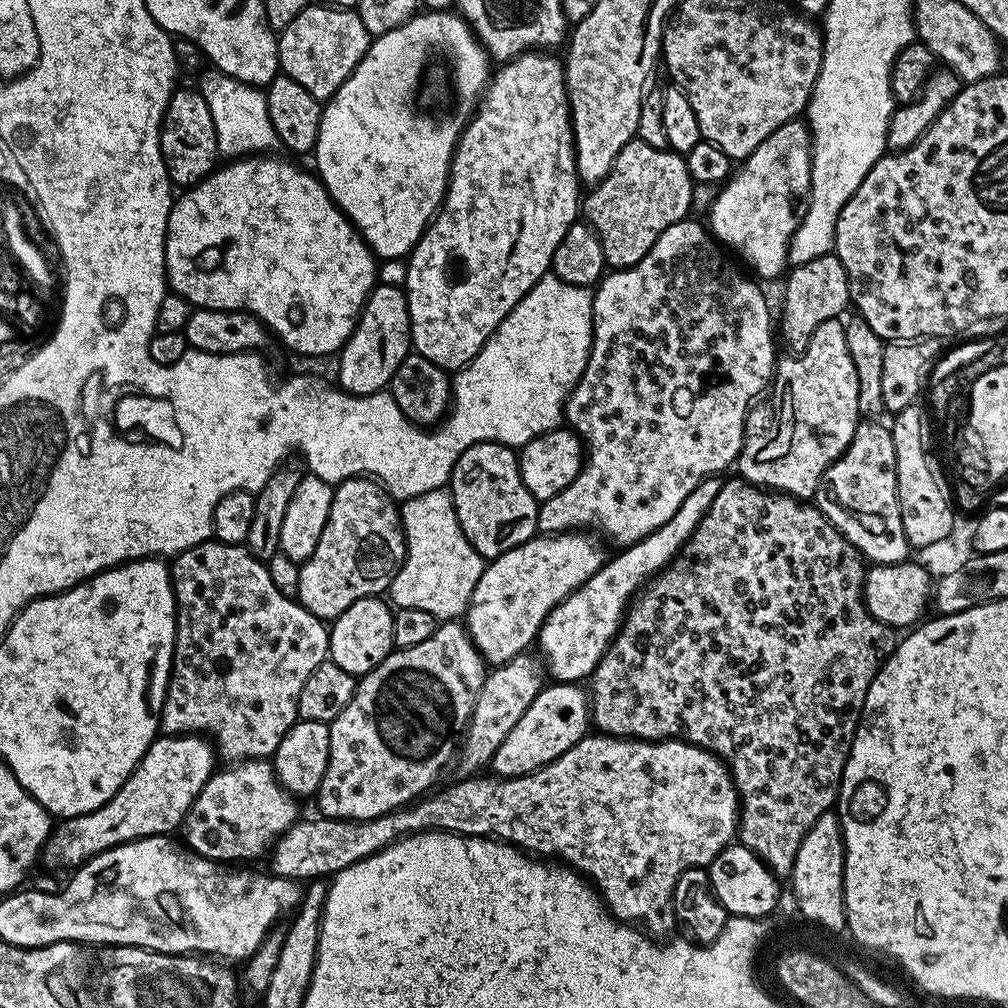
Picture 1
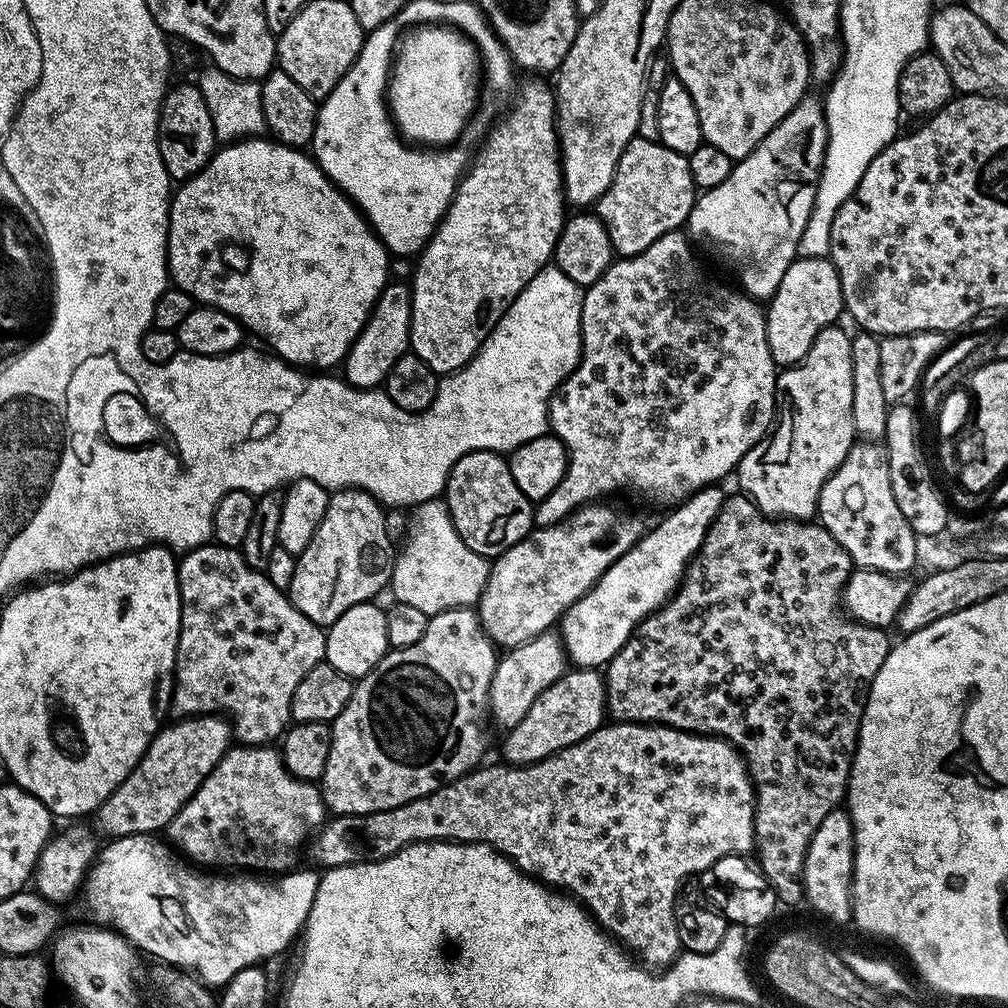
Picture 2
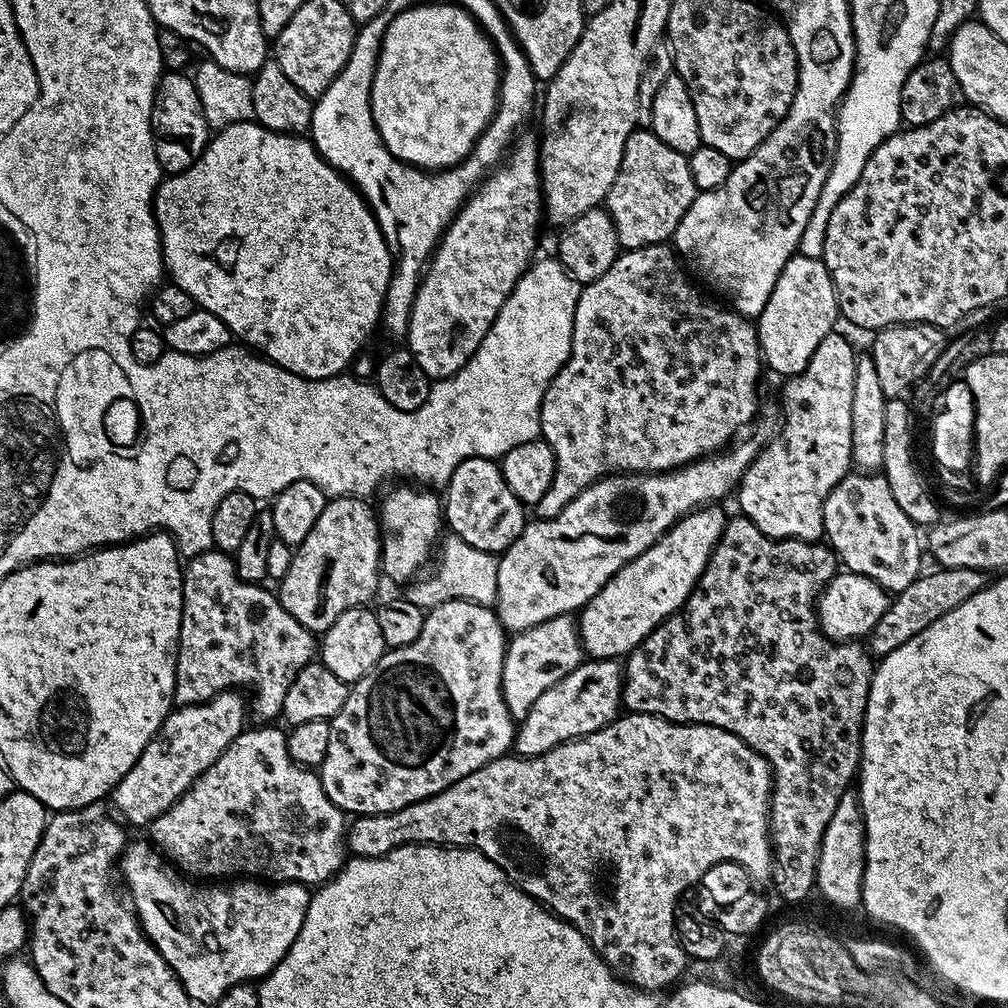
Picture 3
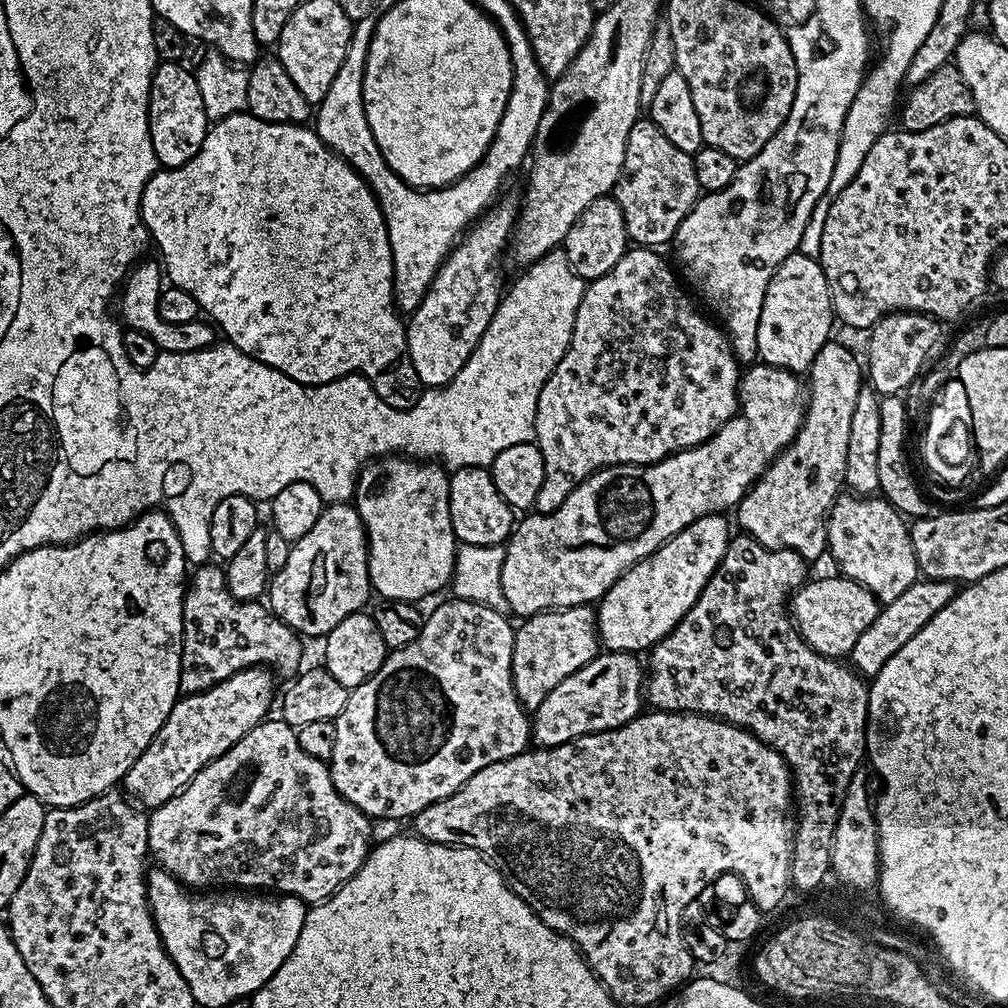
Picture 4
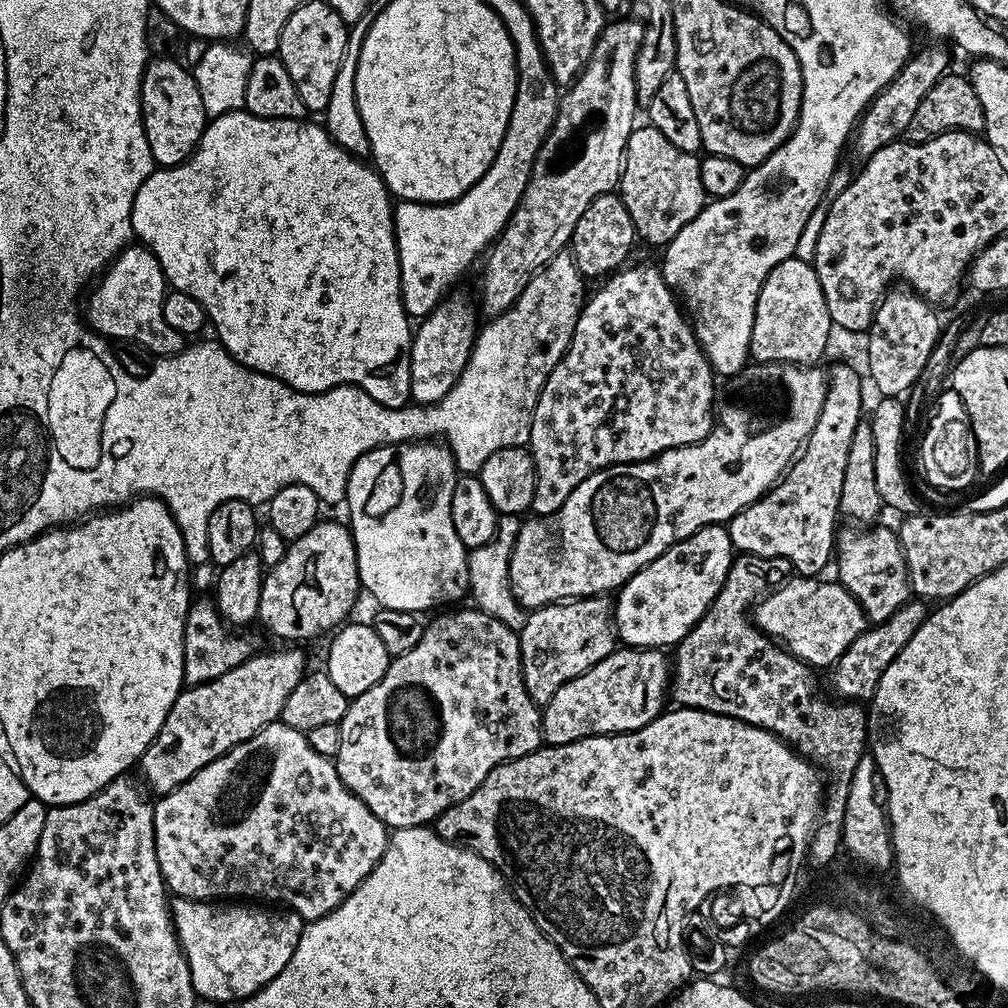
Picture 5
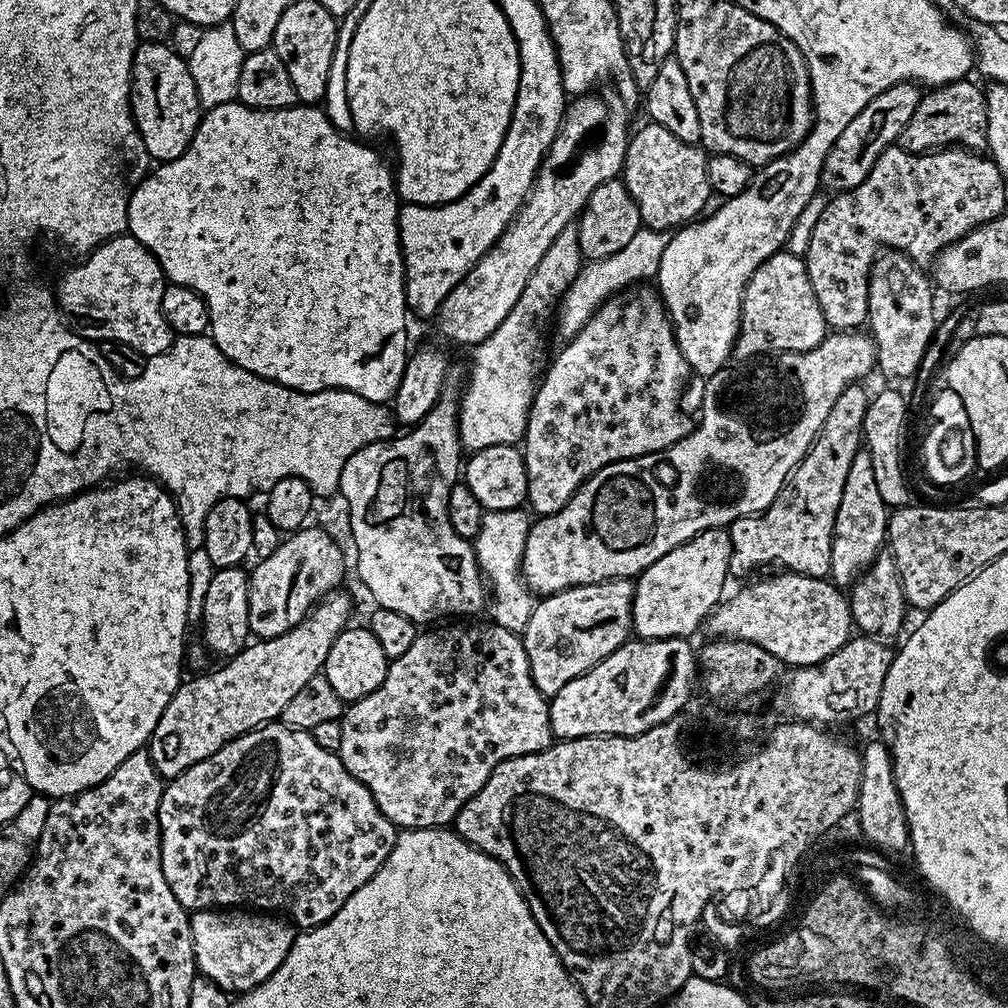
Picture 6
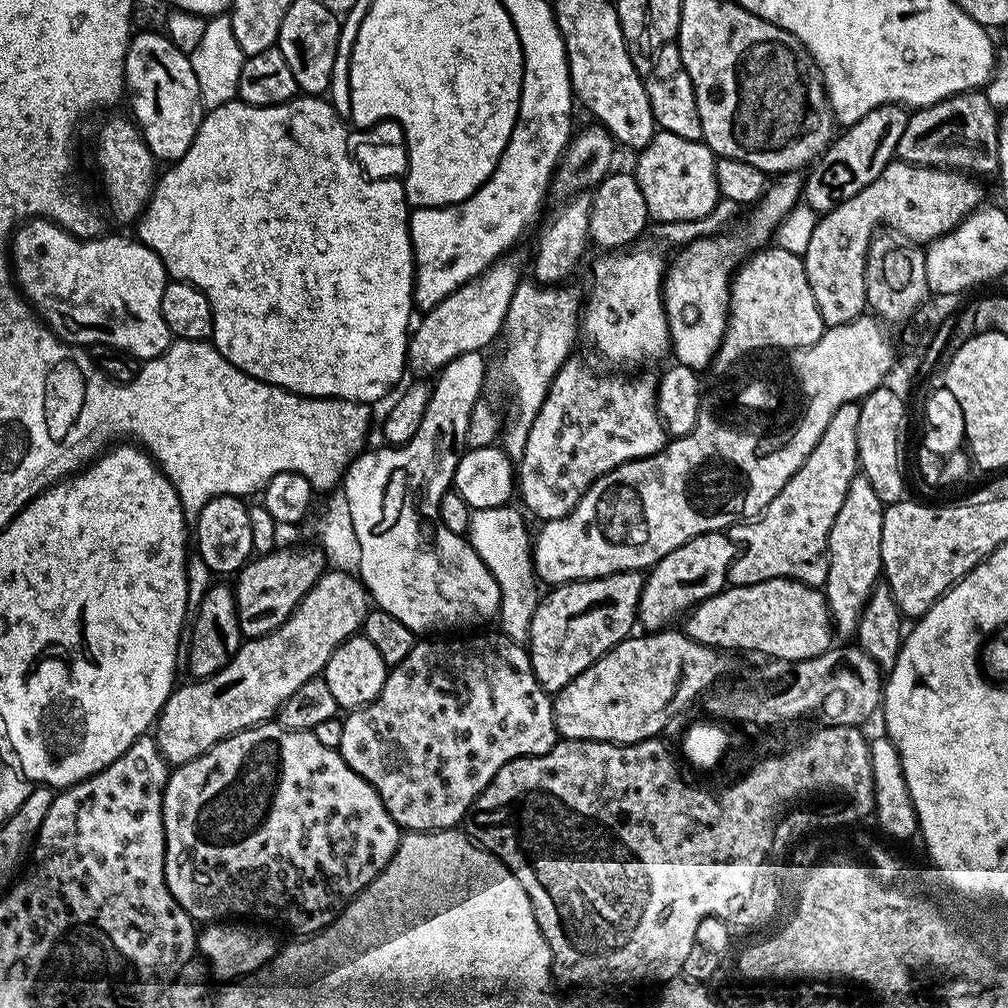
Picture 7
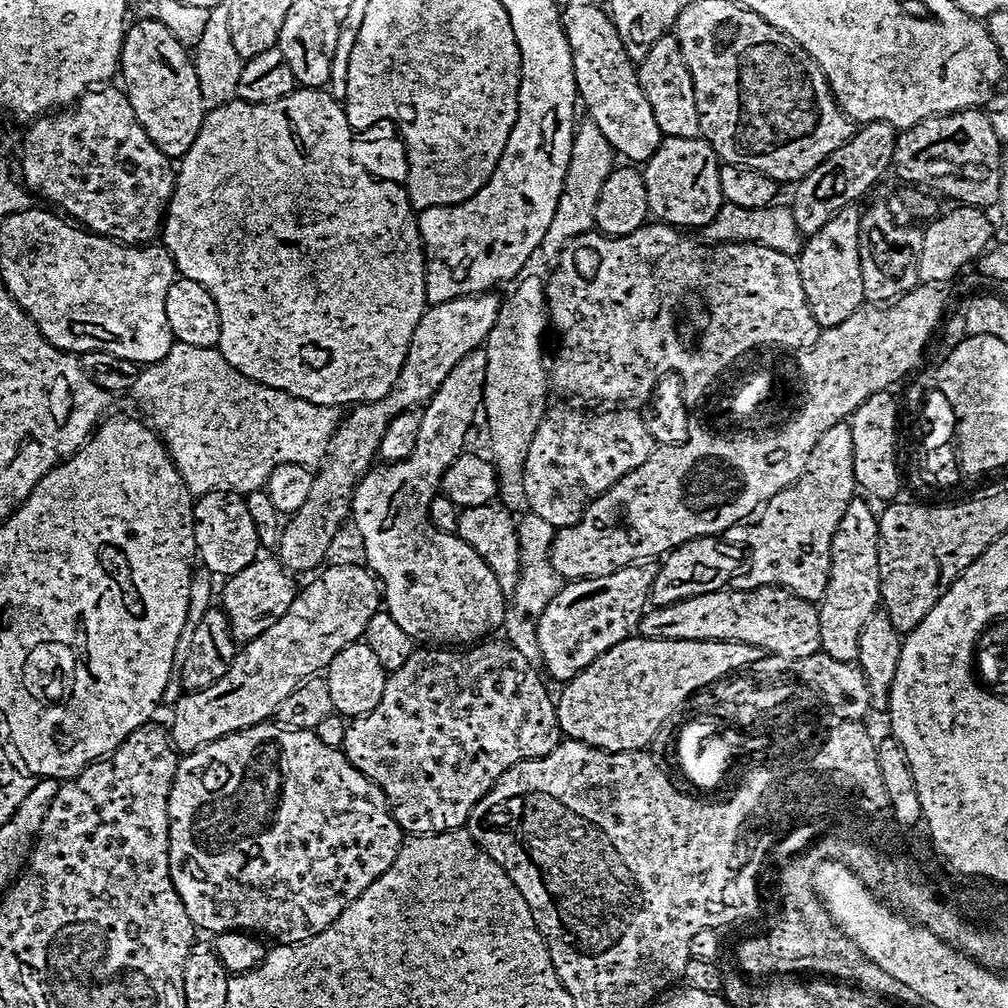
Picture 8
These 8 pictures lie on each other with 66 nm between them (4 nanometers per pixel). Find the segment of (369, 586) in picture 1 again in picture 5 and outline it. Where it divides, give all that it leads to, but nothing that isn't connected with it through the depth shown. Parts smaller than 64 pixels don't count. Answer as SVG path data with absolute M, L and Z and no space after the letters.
M324 518L310 530L306 530L302 538L291 541L285 547L284 557L282 562L278 562L278 566L265 571L258 602L260 611L258 620L274 635L288 640L284 642L300 642L296 640L308 640L311 636L322 635L323 632L331 633L337 626L343 625L351 617L348 615L351 614L359 596L362 596L362 589L356 561L356 544L352 541L351 527L347 523L339 524L336 520Z

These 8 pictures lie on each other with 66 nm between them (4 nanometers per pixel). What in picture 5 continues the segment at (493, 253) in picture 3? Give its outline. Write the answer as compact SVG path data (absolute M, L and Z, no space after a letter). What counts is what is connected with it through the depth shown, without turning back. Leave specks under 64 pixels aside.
M452 294L441 300L432 313L419 321L420 328L418 324L412 338L410 358L412 400L417 405L438 404L456 385L462 370L467 366L478 331L478 308L473 301L472 304L466 297Z

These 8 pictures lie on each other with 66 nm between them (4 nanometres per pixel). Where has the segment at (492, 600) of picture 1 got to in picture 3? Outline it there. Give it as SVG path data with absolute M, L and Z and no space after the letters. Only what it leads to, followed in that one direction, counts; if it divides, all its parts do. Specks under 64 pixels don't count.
M752 440L735 444L719 454L703 457L670 472L625 472L604 476L582 490L582 494L578 494L562 514L549 520L529 519L522 534L518 534L516 541L498 556L494 611L501 626L515 634L530 630L550 618L575 613L588 604L590 598L594 598L594 594L598 594L598 590L602 590L602 586L606 586L609 578L622 570L624 564L629 564L638 558L638 554L654 546L654 542L658 542L658 538L677 520L705 504L723 501L723 496L739 485L758 451L758 444Z

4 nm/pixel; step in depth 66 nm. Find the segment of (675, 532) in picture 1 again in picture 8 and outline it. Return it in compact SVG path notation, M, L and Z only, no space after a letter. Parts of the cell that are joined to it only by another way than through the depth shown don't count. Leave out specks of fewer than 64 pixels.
M699 536L696 540L688 540L685 544L679 544L677 548L673 548L663 557L664 565L656 568L651 603L656 606L673 604L679 600L694 598L694 594L721 591L737 571L736 560L727 550L729 551L716 536Z

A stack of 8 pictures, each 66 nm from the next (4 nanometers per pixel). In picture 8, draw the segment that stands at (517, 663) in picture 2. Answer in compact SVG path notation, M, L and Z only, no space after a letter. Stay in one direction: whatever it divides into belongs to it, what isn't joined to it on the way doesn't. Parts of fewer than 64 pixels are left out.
M651 563L628 564L625 568L614 570L605 576L588 576L584 580L573 580L557 590L549 604L535 617L538 638L538 650L542 652L544 672L549 677L567 682L573 680L583 668L590 666L606 650L618 642L633 635L650 604L652 583L656 577L656 568Z

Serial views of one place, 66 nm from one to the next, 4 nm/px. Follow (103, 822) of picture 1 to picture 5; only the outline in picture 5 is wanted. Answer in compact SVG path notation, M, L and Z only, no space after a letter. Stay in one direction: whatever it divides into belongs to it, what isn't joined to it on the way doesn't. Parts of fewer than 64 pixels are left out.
M288 646L285 652L264 652L252 655L234 670L205 684L188 686L174 702L162 730L138 761L144 780L156 794L172 792L186 782L202 766L226 754L235 744L249 740L258 730L279 721L280 711L290 698L290 690L305 675L304 656L299 647Z

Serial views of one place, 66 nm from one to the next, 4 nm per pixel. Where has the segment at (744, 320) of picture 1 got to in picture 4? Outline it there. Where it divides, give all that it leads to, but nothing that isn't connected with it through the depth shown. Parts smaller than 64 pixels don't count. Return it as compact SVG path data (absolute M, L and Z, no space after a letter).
M632 246L624 256L602 278L591 281L584 289L584 297L578 306L576 325L572 331L572 341L558 366L546 378L542 386L542 394L538 394L538 410L536 411L536 435L534 443L542 450L542 458L546 466L546 478L542 478L542 486L538 490L535 511L557 512L566 502L566 498L586 478L590 478L599 468L608 468L612 464L656 464L667 456L682 452L686 448L698 448L715 436L719 428L738 412L738 393L742 379L742 364L737 360L732 341L728 339L723 327L711 324L702 313L696 309L697 301L684 293L685 285L681 277L659 256L659 251L648 246Z

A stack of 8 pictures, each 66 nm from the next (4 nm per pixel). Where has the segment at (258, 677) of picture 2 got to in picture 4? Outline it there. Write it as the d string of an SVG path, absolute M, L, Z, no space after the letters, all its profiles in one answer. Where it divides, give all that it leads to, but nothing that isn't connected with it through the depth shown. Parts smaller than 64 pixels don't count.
M219 563L199 565L193 572L196 573L193 576L191 573L186 584L182 610L181 693L204 692L234 674L257 666L271 666L287 678L295 677L301 671L304 648L300 645L300 633L279 620L267 603L234 599L224 577L224 568Z

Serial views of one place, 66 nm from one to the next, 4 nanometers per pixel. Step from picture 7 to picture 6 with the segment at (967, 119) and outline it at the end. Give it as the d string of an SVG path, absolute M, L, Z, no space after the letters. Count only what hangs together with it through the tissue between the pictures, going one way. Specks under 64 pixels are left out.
M971 79L955 80L925 91L906 130L902 130L899 147L908 152L931 152L949 146L963 146L969 150L984 150L988 146L988 107L986 92L971 84Z

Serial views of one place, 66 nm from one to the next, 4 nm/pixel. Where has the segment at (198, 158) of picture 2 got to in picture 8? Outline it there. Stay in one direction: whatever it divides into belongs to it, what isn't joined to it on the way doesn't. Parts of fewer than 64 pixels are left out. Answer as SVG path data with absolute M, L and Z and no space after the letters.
M136 20L127 25L120 51L119 75L124 75L123 91L128 94L130 106L134 106L134 114L138 122L146 130L146 134L170 158L179 158L190 150L194 138L204 121L205 106L202 102L202 90L198 90L198 74L192 65L189 49L162 26L162 22L155 20Z

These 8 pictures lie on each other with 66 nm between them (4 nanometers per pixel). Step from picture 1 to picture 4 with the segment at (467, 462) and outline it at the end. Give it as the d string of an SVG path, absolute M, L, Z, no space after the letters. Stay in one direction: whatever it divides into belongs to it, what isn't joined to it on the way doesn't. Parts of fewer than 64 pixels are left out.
M487 467L458 468L451 473L450 486L450 518L454 526L457 541L463 544L477 544L490 547L492 544L503 545L512 535L514 527L514 510L498 494L498 486L494 486L494 478Z

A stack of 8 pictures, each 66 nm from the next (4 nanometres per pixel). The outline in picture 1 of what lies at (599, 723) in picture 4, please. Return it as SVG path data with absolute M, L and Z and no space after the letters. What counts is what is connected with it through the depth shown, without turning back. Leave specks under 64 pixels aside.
M552 682L541 688L538 698L530 702L526 714L518 718L514 730L506 734L502 746L494 750L491 771L506 780L513 780L516 776L529 776L534 770L554 762L554 758L566 754L570 746L589 735L590 696L580 687L576 682Z

